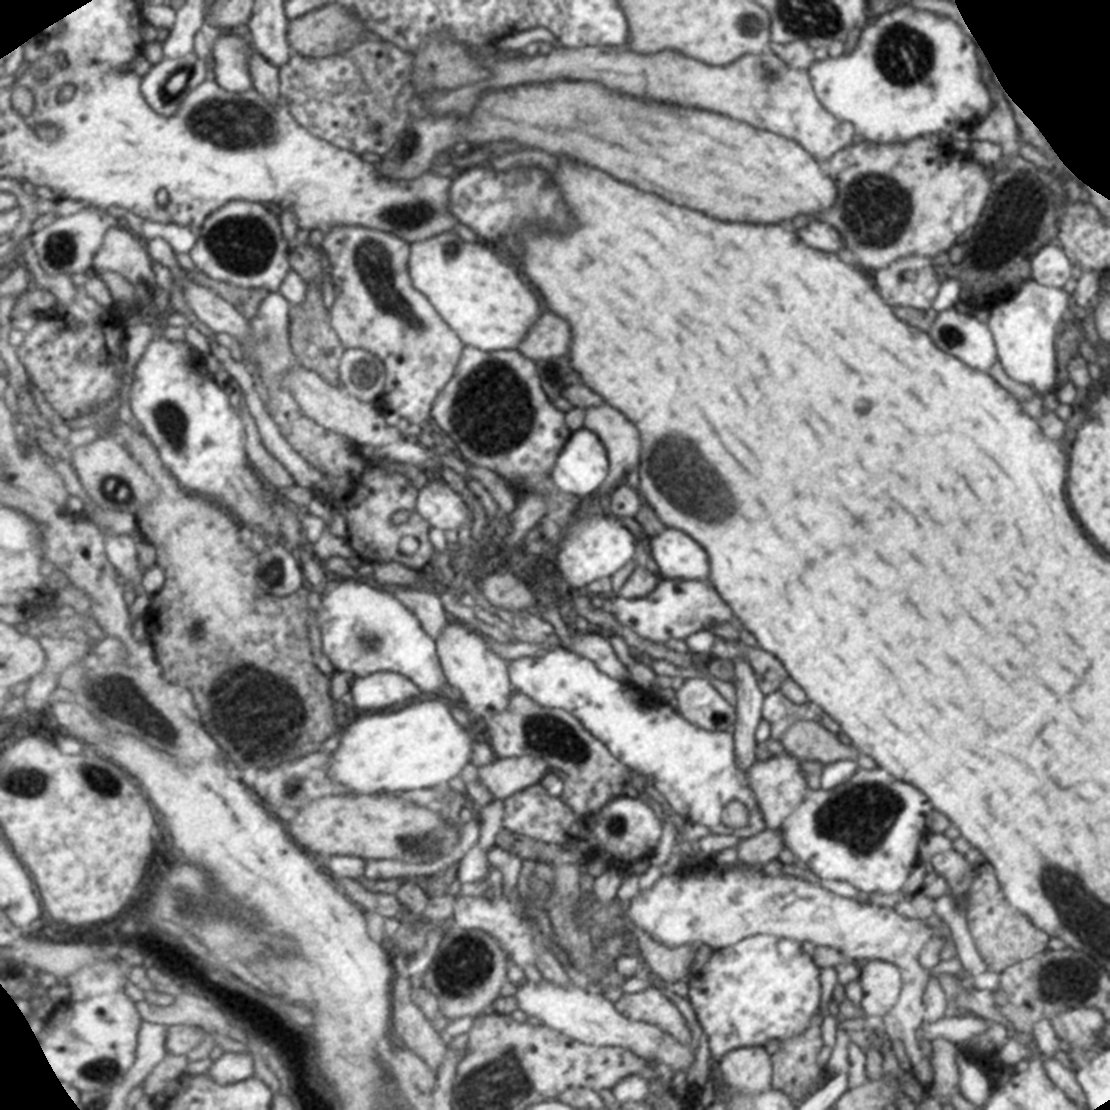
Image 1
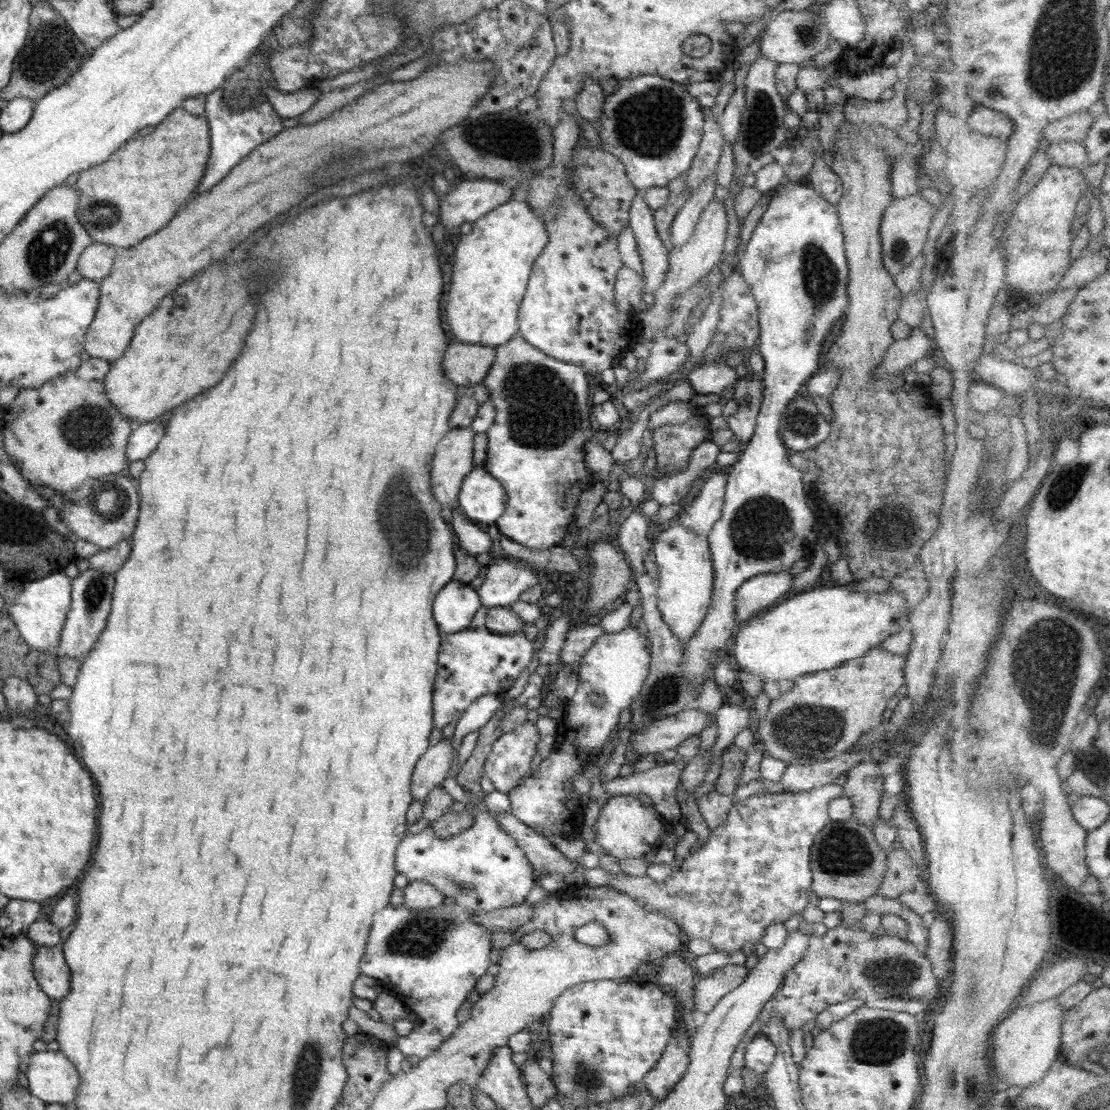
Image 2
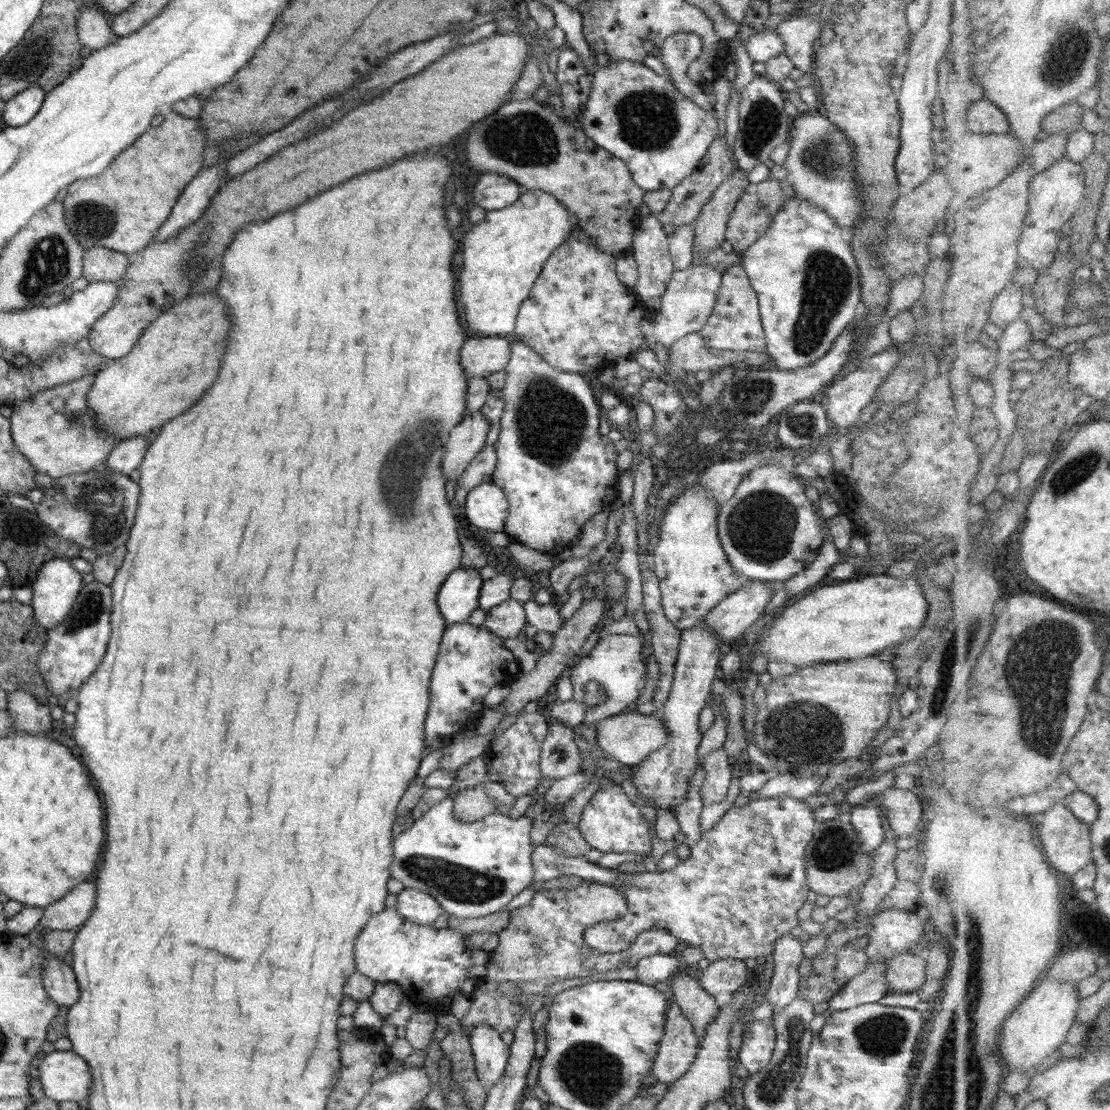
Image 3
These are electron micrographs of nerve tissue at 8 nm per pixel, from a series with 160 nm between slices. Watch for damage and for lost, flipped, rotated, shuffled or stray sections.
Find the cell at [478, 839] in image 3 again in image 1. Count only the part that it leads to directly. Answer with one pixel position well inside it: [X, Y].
[780, 785]

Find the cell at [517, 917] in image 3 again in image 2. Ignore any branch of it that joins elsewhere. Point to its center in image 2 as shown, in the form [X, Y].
[527, 982]

